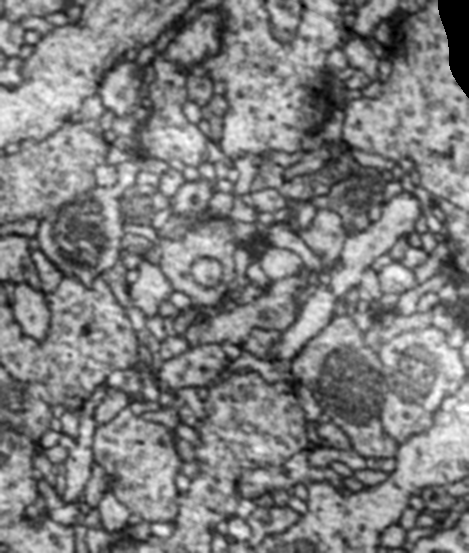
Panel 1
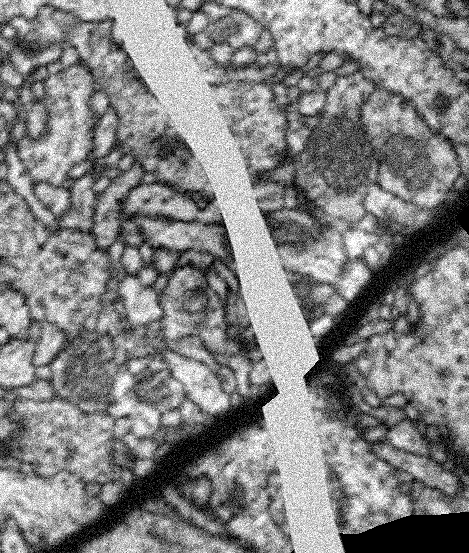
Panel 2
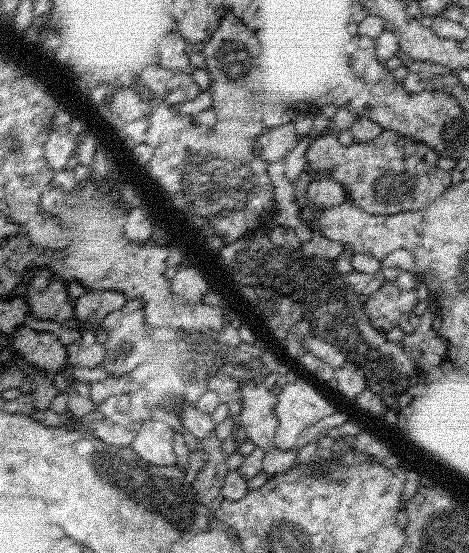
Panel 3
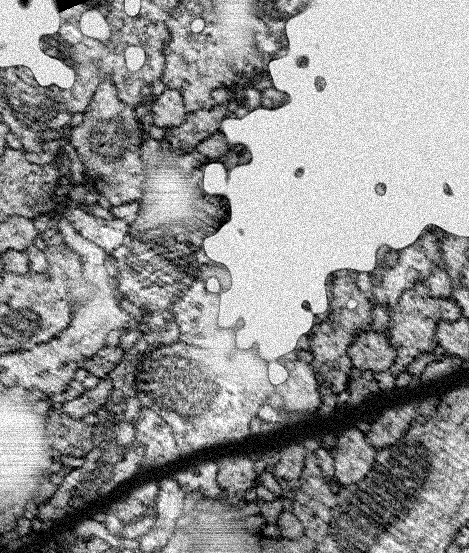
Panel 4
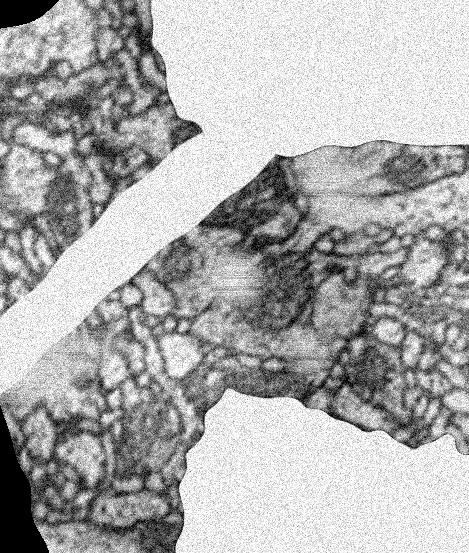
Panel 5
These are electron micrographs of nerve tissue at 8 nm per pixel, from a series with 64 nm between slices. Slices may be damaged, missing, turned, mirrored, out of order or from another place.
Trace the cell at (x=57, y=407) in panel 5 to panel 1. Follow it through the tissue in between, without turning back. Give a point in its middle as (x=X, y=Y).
(x=29, y=309)

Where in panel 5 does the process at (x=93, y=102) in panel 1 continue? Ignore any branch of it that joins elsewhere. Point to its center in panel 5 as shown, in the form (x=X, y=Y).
(x=123, y=511)

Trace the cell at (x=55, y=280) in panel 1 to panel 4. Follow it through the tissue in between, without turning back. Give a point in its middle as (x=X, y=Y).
(x=376, y=352)

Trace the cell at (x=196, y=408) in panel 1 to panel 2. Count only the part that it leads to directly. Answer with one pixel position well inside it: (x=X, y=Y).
(x=106, y=215)

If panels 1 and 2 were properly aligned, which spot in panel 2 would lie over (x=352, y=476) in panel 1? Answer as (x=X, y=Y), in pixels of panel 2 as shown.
(x=324, y=60)

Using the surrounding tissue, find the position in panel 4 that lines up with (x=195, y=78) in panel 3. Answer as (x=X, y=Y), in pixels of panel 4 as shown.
(x=154, y=144)

